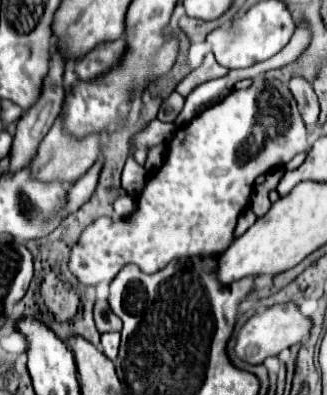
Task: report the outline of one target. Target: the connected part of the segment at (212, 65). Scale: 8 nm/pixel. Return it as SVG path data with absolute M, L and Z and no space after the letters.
M209 52L209 54L205 56L203 64L201 64L199 68L191 70L191 72L177 84L177 92L183 94L183 96L187 96L195 86L199 86L199 84L203 84L203 82L207 82L207 80L213 80L213 78L221 78L221 76L225 76L227 72L229 72L229 70L223 68L223 66L219 66L217 60L213 58L213 54Z

